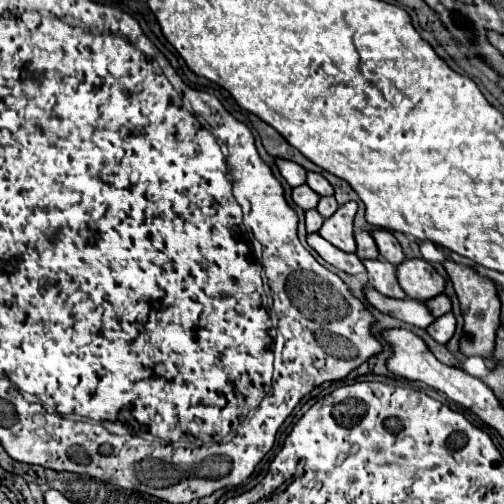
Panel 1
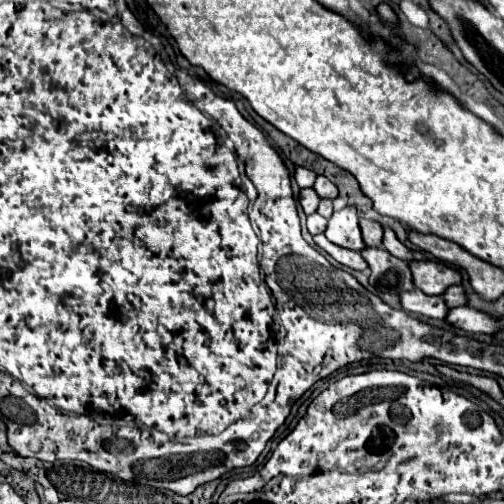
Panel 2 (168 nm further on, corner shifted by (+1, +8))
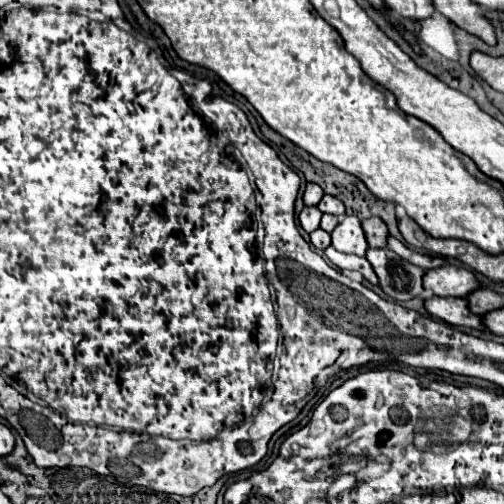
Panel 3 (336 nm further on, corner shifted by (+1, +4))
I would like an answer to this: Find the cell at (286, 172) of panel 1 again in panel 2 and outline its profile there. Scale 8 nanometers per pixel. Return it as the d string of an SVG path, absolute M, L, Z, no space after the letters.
M296 168L296 182L300 188L312 188L314 186L314 180L316 180L316 174L312 170L306 170L306 168Z

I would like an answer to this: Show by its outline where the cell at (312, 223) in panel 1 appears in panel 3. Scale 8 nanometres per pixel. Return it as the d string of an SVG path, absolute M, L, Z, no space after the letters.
M318 228L318 230L314 230L314 232L310 234L310 242L312 242L318 250L324 250L326 246L330 246L330 234L328 234L326 230Z

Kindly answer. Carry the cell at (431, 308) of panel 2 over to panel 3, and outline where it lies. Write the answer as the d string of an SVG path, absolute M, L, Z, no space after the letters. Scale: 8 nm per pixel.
M426 298L424 300L424 308L428 310L430 316L450 324L450 326L458 326L458 328L478 328L484 330L480 324L480 316L474 316L468 308L466 308L466 300L464 298Z

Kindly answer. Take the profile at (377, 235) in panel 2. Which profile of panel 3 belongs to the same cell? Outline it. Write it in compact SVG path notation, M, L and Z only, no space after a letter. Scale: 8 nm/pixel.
M368 218L362 220L362 228L368 240L370 248L386 248L386 236L388 236L388 228L380 218Z

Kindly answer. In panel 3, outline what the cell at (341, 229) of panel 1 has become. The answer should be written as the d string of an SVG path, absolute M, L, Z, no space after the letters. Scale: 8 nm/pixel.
M344 216L344 220L332 230L332 246L344 254L356 254L356 256L366 254L368 242L356 216Z

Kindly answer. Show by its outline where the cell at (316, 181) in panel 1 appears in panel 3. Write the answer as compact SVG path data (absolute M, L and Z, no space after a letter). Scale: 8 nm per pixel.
M324 194L324 198L320 200L318 208L320 208L320 212L328 212L328 214L334 214L334 216L344 212L344 204L338 198L330 196L330 194Z

